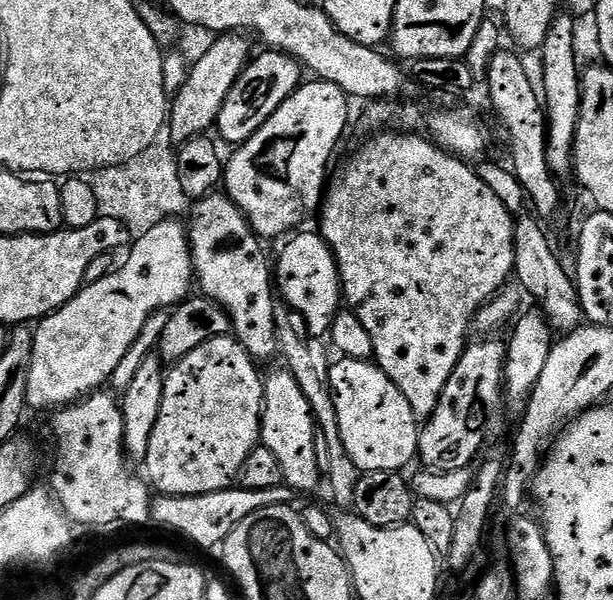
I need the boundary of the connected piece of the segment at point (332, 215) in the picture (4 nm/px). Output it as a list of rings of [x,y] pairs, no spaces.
[[[403,134],[407,135],[383,135],[380,139],[373,140],[368,147],[353,152],[348,157],[347,164],[336,175],[334,172],[321,204],[318,230],[337,261],[339,284],[343,287],[342,302],[354,311],[361,325],[369,329],[369,337],[373,337],[374,362],[385,373],[385,377],[389,377],[389,381],[393,381],[397,389],[401,389],[415,418],[426,421],[433,409],[437,409],[437,401],[441,397],[441,389],[445,389],[445,381],[449,381],[449,373],[453,373],[457,361],[463,356],[463,348],[469,342],[467,330],[472,330],[475,316],[491,298],[508,286],[512,278],[515,270],[515,219],[509,209],[501,205],[501,201],[493,194],[493,189],[489,189],[489,185],[481,181],[478,170],[470,162],[444,151],[438,143],[422,134]]]

